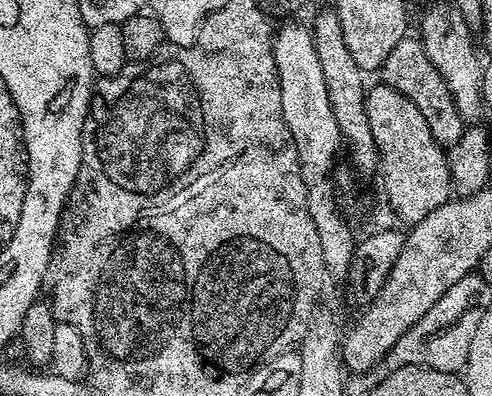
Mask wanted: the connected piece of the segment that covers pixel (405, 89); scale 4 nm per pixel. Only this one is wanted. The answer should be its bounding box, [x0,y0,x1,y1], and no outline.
[382,37,466,149]

